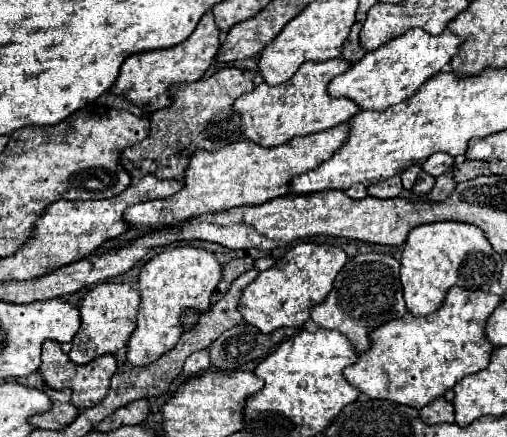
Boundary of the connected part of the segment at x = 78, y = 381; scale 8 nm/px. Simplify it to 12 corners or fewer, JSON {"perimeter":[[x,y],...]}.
{"perimeter":[[54,340],[42,344],[40,374],[70,388],[80,410],[98,404],[116,372],[112,354],[72,364]]}

